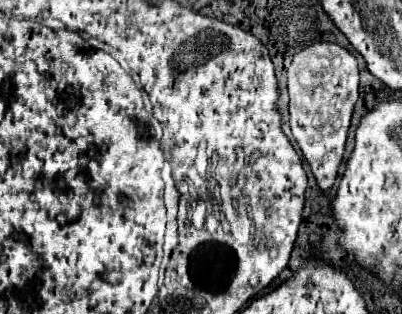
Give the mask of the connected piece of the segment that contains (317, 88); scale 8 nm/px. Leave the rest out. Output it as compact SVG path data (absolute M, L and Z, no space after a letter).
M314 42L294 54L288 68L290 128L322 190L332 188L344 156L352 108L358 100L358 62L352 52L334 42Z

